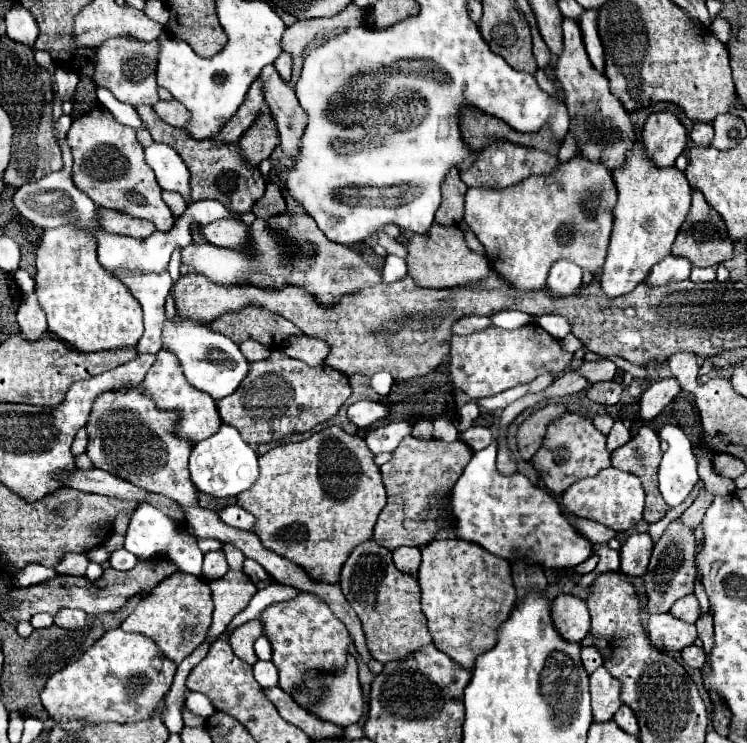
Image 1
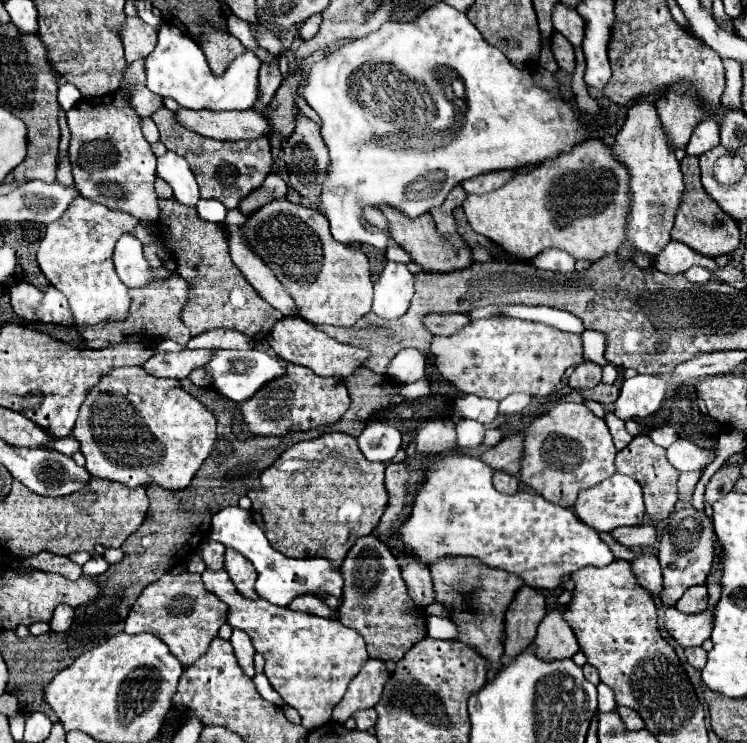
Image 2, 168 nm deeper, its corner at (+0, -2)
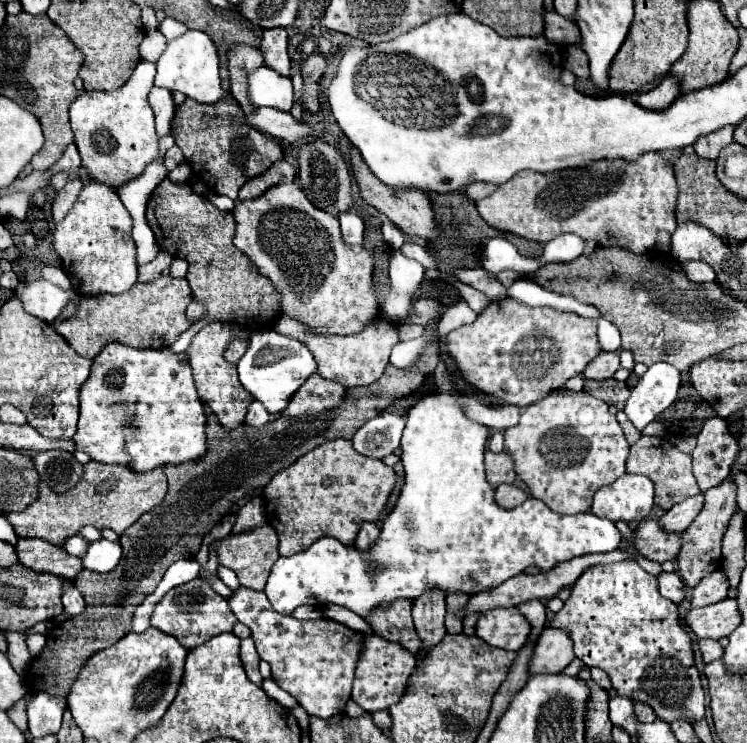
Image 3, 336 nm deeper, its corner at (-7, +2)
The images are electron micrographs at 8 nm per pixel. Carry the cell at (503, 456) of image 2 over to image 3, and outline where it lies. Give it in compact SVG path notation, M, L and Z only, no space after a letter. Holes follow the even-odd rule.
M485 450L485 470L487 470L487 482L497 488L499 484L513 484L515 482L515 470L513 460L507 452L493 454L491 450Z

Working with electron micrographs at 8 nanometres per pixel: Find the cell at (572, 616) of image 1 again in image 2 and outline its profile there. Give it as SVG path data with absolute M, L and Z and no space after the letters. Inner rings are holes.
M562 608L550 610L538 626L538 634L534 638L536 652L540 652L542 660L558 660L572 658L580 646L574 630L564 620Z

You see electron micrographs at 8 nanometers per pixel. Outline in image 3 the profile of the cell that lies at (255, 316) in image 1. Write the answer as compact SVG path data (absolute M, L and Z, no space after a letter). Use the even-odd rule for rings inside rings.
M165 178L151 194L147 202L147 222L151 230L155 232L155 240L161 250L169 252L175 258L183 258L189 262L189 272L187 280L193 290L193 298L199 300L201 304L207 304L207 316L209 320L219 320L219 322L235 322L241 326L247 326L251 330L263 330L263 328L273 328L273 324L279 318L279 294L271 286L271 282L259 272L255 272L255 266L247 262L247 258L233 246L233 236L235 236L235 220L231 212L223 212L215 208L205 196L199 196L193 192L193 188L183 182L171 182Z

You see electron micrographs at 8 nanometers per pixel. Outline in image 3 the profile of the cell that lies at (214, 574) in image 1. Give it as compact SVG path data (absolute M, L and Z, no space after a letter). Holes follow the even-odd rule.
M243 586L239 592L233 592L229 606L237 620L251 628L255 648L261 660L269 662L273 680L311 716L331 718L345 708L351 698L351 684L361 654L363 634L327 618L297 620L293 616L283 616L271 608L265 592Z

